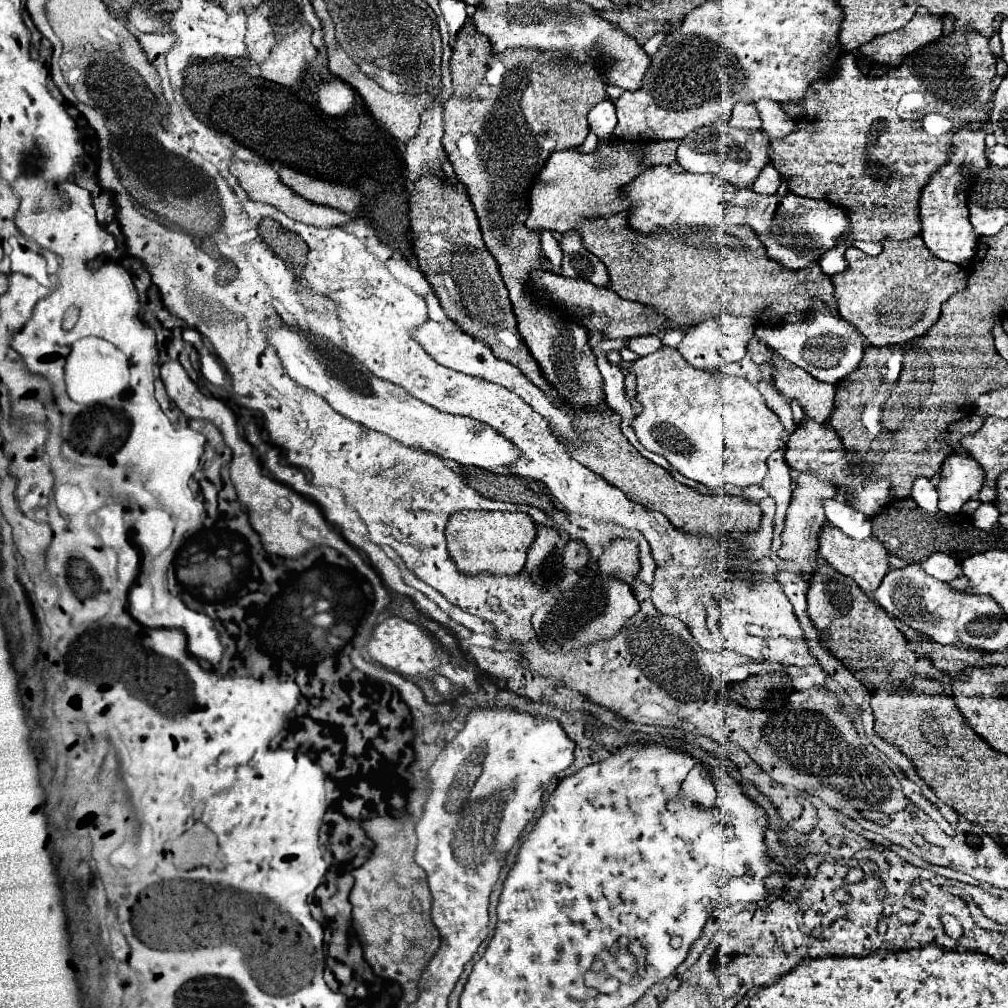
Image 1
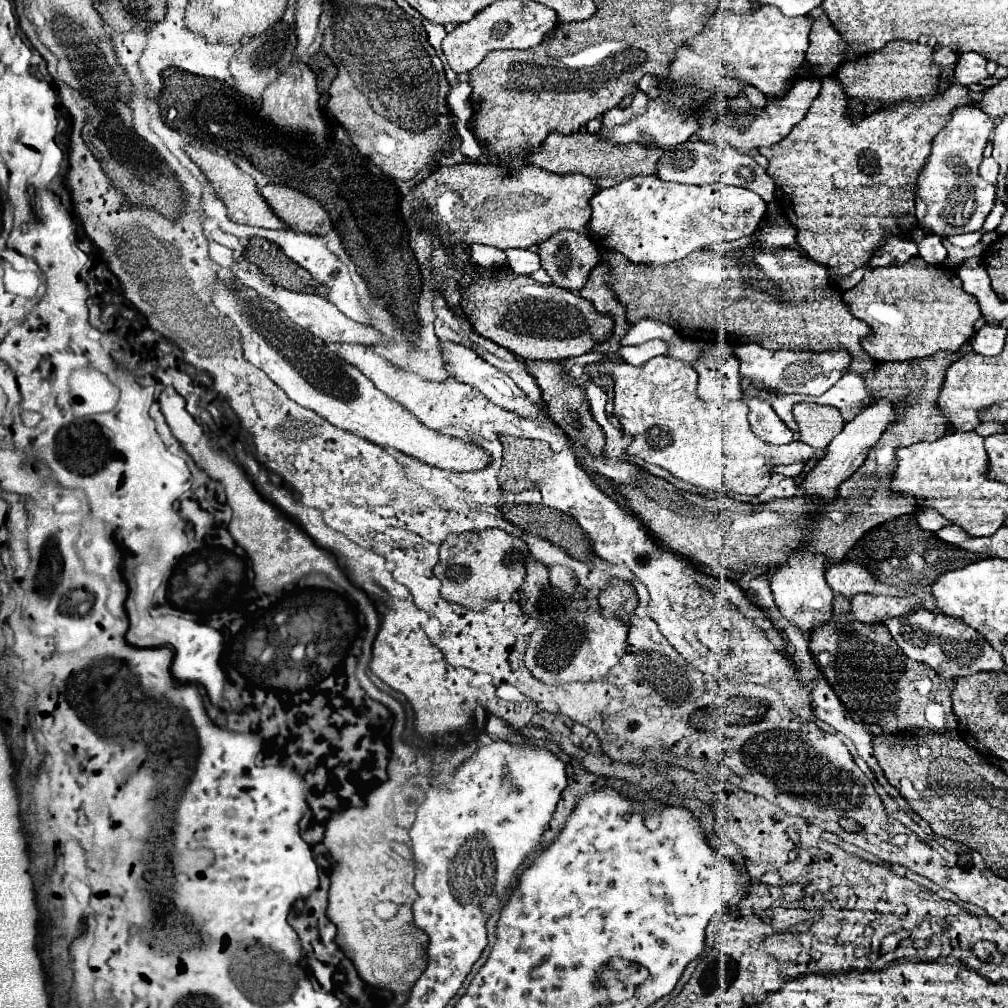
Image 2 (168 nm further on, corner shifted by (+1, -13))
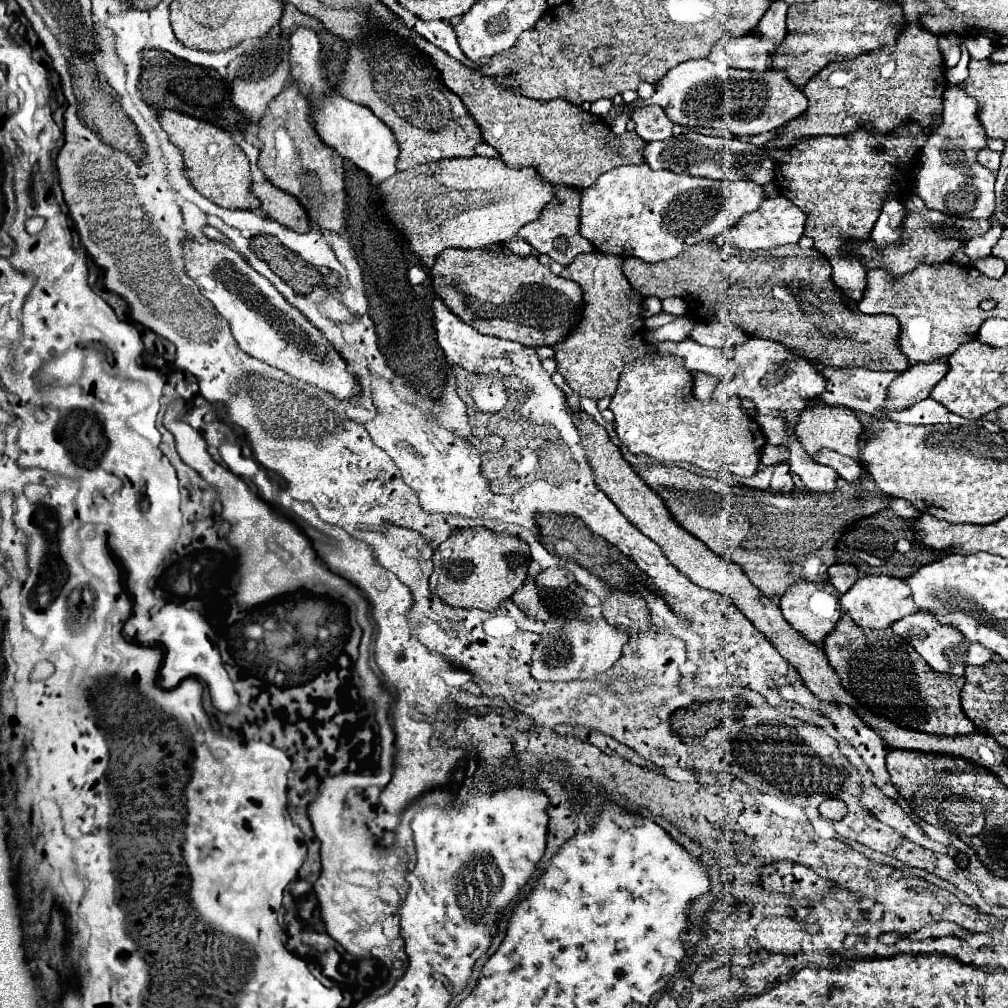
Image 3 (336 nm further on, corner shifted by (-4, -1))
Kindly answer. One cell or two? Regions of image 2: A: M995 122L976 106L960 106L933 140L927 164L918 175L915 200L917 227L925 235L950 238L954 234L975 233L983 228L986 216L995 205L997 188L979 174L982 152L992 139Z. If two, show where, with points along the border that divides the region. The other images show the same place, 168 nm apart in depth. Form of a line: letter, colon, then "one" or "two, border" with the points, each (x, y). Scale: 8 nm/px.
A: one

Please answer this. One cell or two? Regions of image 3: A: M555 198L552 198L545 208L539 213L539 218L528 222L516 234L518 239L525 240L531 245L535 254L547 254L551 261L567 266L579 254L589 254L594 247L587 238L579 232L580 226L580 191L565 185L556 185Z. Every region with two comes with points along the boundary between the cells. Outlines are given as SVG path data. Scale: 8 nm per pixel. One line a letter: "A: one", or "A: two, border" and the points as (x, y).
A: one

